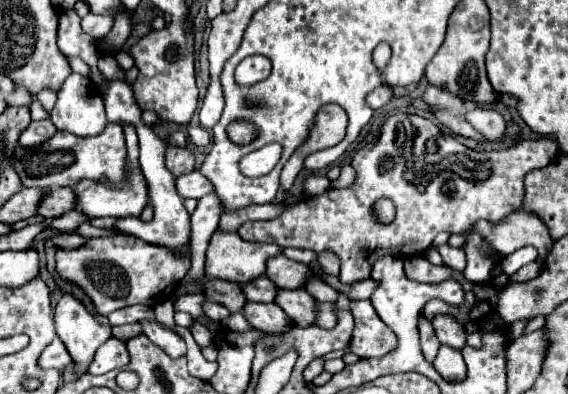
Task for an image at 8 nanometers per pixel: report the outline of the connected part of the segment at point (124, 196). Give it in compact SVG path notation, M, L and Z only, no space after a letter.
M124 125L124 135L126 135L126 145L128 145L128 169L130 175L122 183L110 183L110 181L92 181L92 179L82 179L74 185L74 195L76 195L76 211L84 213L88 219L96 217L128 217L128 215L140 215L144 205L148 203L148 187L142 171L138 169L138 137L132 125Z

